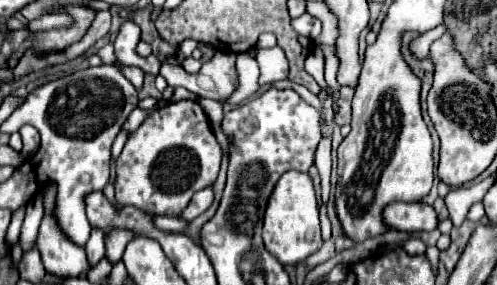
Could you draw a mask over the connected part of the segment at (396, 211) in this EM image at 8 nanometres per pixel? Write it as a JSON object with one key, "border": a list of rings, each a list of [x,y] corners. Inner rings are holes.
{"border":[[[392,202],[384,210],[384,220],[404,232],[430,232],[438,226],[438,214],[426,202]]]}

